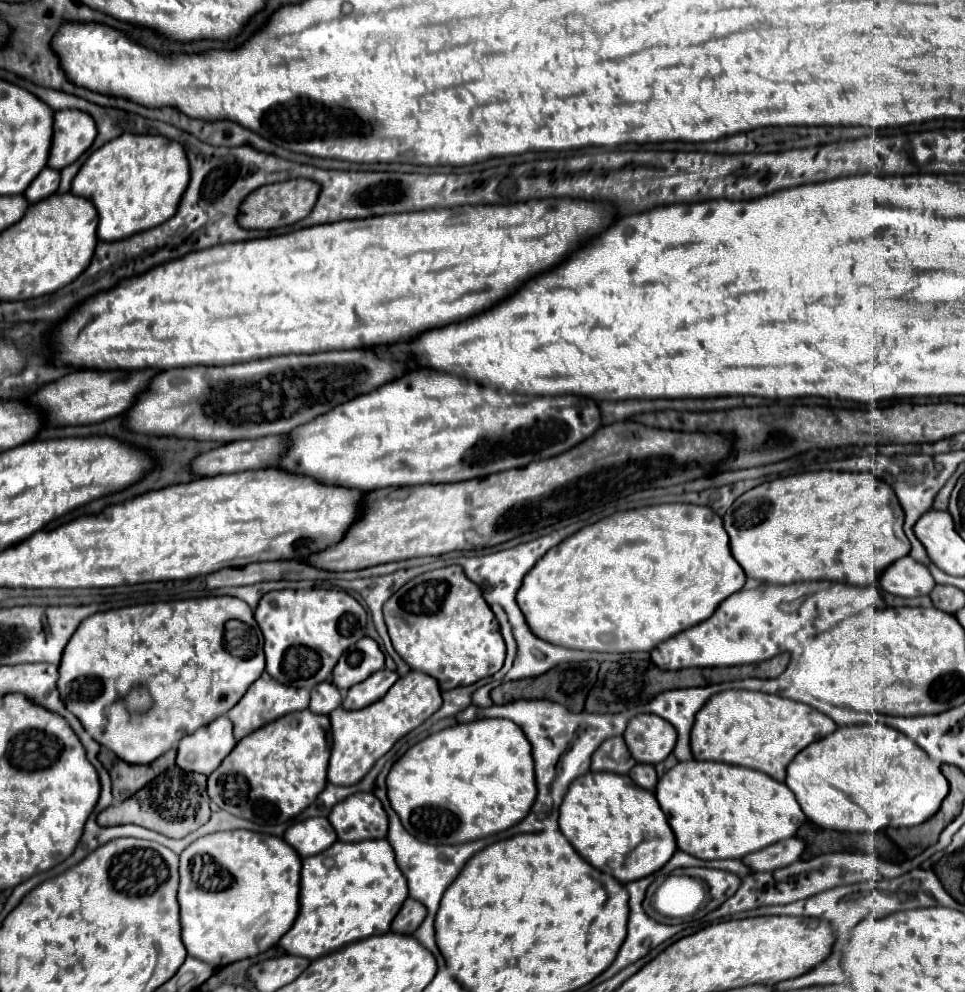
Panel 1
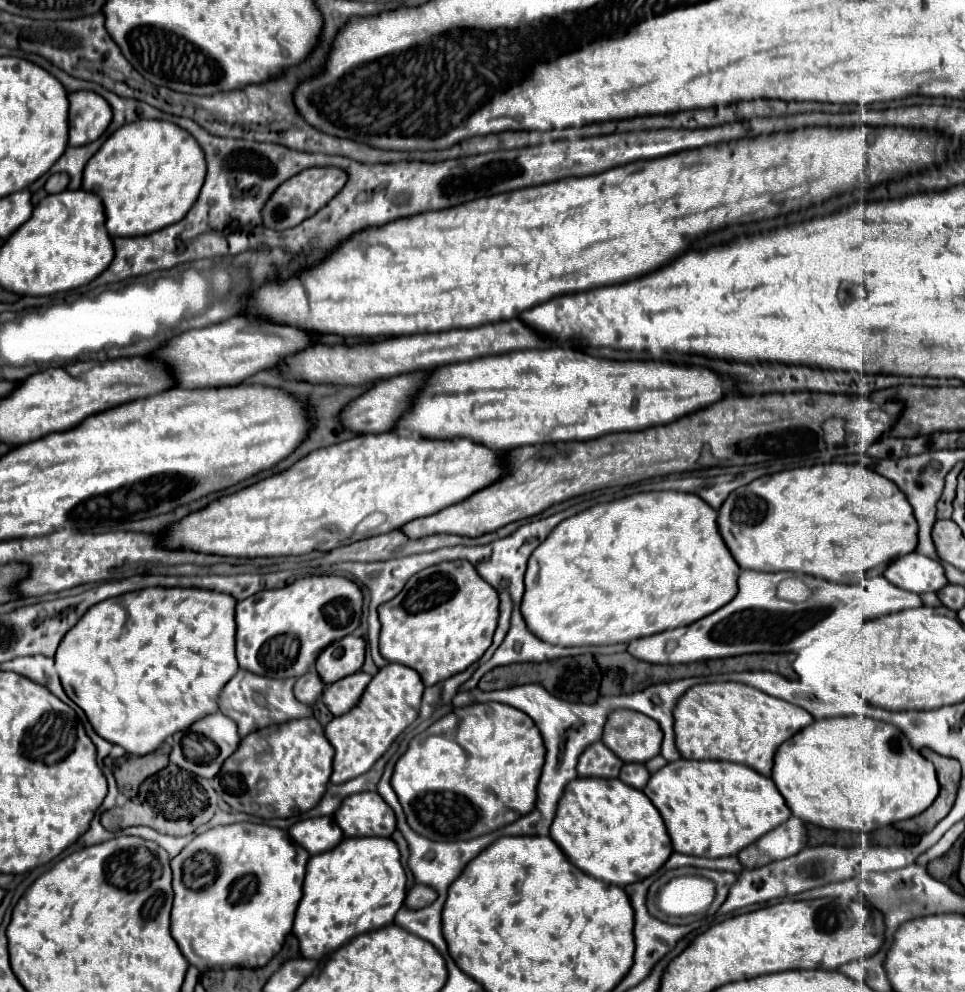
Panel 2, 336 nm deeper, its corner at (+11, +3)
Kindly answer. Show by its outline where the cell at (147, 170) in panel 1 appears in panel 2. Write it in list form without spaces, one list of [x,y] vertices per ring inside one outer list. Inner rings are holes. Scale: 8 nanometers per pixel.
[[[140,119],[120,127],[104,141],[86,165],[82,189],[102,197],[112,237],[148,235],[186,217],[200,195],[204,177],[204,151],[186,129],[170,121]]]

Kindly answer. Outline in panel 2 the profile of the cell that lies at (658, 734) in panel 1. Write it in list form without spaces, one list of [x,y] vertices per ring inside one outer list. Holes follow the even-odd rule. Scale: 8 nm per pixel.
[[[618,709],[608,715],[602,743],[624,763],[646,763],[660,753],[660,725],[630,709]]]

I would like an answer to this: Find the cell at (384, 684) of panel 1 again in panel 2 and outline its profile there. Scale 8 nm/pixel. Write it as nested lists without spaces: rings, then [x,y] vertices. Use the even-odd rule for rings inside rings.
[[[358,671],[354,675],[348,675],[332,685],[326,685],[324,689],[324,695],[322,695],[322,701],[324,705],[330,709],[330,713],[334,717],[338,715],[344,715],[348,713],[362,697],[366,685],[370,683],[370,675],[364,673],[364,671]]]

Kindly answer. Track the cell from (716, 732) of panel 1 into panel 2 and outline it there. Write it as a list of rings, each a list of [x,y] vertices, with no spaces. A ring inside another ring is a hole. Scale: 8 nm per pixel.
[[[734,681],[690,687],[680,697],[674,717],[678,717],[678,727],[674,723],[674,733],[678,731],[676,747],[684,759],[742,763],[760,775],[770,775],[776,749],[814,721],[806,709]]]

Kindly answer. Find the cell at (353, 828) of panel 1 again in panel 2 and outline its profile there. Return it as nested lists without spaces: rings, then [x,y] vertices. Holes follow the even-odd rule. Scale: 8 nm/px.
[[[378,793],[346,797],[334,819],[346,837],[390,837],[396,829],[396,815]]]

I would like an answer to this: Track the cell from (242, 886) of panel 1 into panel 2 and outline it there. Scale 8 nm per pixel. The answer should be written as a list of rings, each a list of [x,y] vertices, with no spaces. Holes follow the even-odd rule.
[[[234,823],[214,827],[198,837],[172,859],[174,873],[174,907],[172,907],[172,937],[178,941],[188,963],[200,971],[214,967],[256,969],[264,967],[286,943],[294,925],[296,907],[302,899],[302,883],[310,853],[300,845],[294,847],[288,831],[260,825],[260,823]],[[200,853],[210,853],[216,859],[218,871],[210,871],[210,861],[198,861]]]

